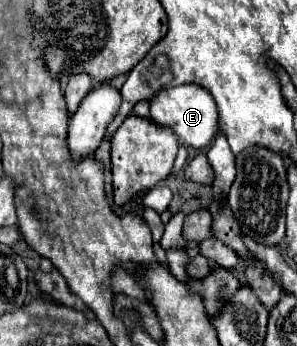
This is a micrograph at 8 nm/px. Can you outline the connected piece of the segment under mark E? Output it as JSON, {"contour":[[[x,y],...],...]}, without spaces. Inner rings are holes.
{"contour":[[[178,85],[172,89],[160,91],[150,101],[150,119],[158,125],[166,125],[174,131],[180,143],[196,149],[208,147],[218,135],[218,111],[212,95],[198,85]]]}

